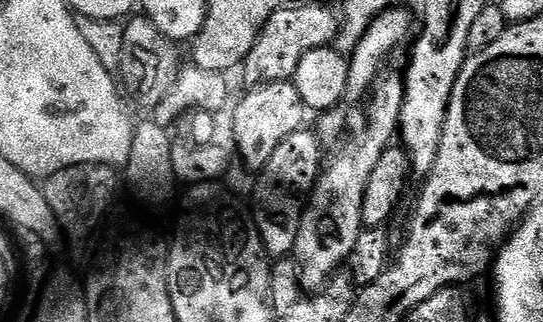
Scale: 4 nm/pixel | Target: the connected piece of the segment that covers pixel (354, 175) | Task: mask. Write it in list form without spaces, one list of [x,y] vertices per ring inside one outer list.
[[[386,76],[371,89],[371,101],[367,104],[363,121],[352,132],[350,129],[342,145],[344,148],[320,171],[319,180],[306,201],[293,253],[304,293],[320,291],[350,261],[353,246],[357,246],[357,238],[364,230],[365,186],[369,186],[369,177],[373,175],[377,162],[381,162],[381,154],[386,148],[392,147],[394,140],[391,139],[396,139],[405,98],[404,77]]]

